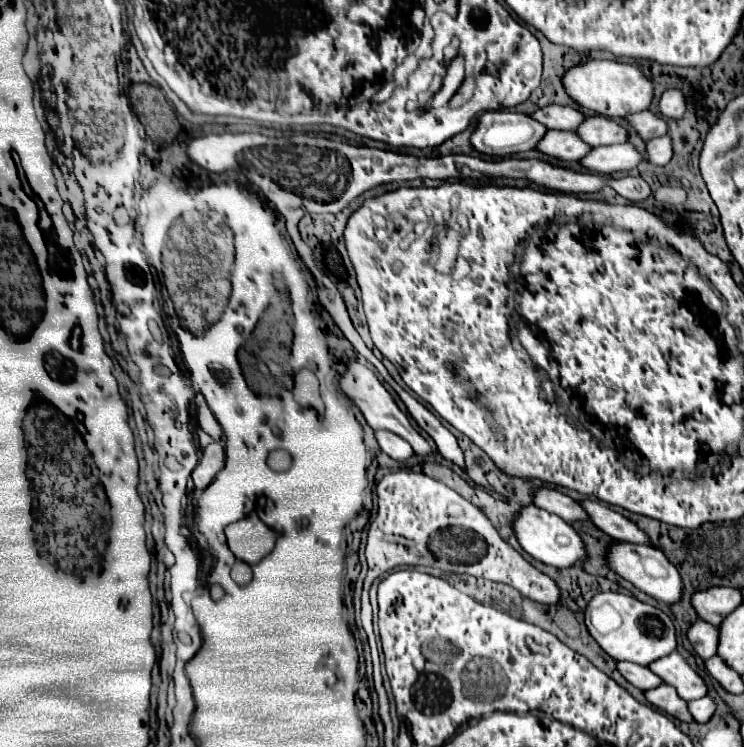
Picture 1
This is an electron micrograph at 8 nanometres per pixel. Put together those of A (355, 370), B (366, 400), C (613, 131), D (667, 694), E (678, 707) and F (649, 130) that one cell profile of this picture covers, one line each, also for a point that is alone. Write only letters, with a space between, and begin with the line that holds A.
A B
C
D E
F

